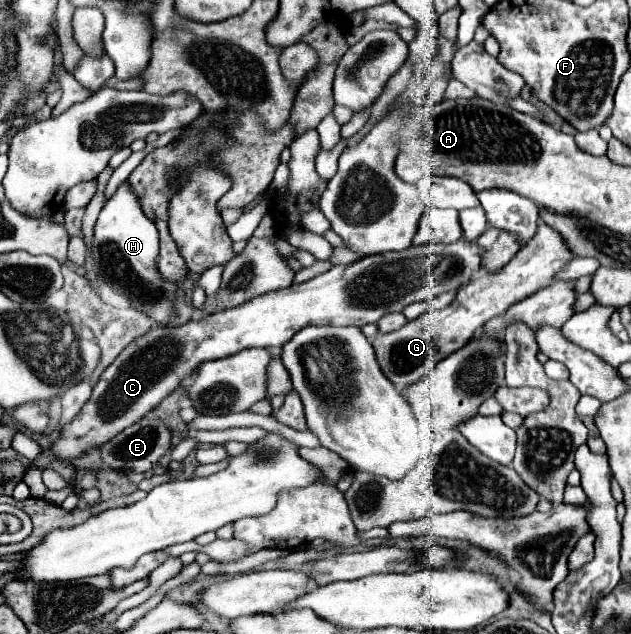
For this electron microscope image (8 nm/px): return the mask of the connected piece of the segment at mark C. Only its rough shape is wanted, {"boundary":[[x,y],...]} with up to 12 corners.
{"boundary":[[464,239],[336,265],[240,307],[160,325],[100,375],[48,455],[150,413],[200,361],[362,327],[456,291]]}

